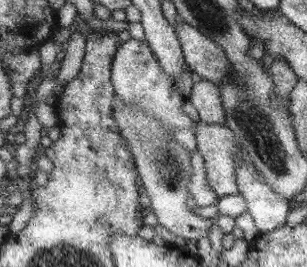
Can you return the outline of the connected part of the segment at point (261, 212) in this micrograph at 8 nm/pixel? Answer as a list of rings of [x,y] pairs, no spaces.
[[[240,163],[235,168],[235,183],[239,188],[239,194],[244,197],[247,211],[254,219],[256,228],[260,233],[269,233],[285,225],[288,213],[290,212],[288,208],[289,201],[280,198],[272,188],[266,186],[259,173],[248,163]]]

